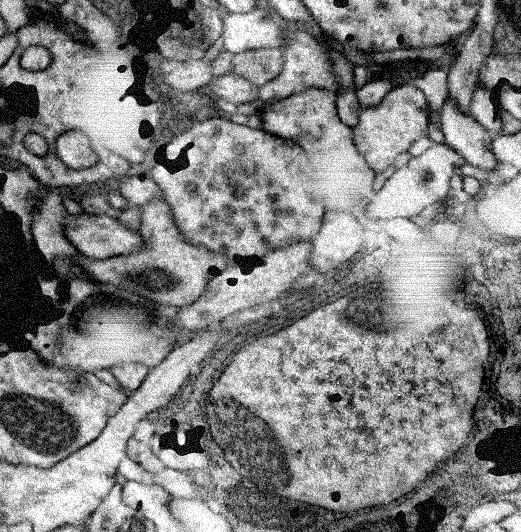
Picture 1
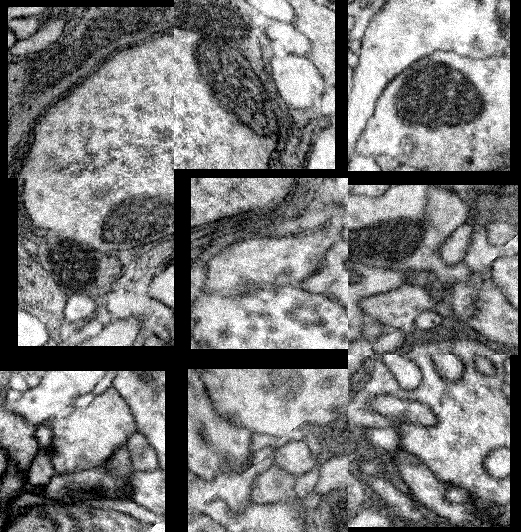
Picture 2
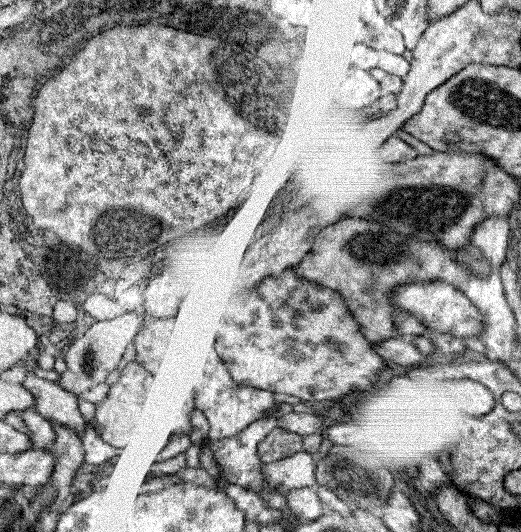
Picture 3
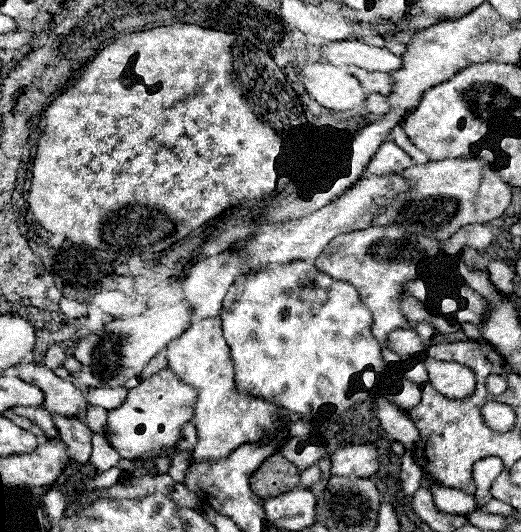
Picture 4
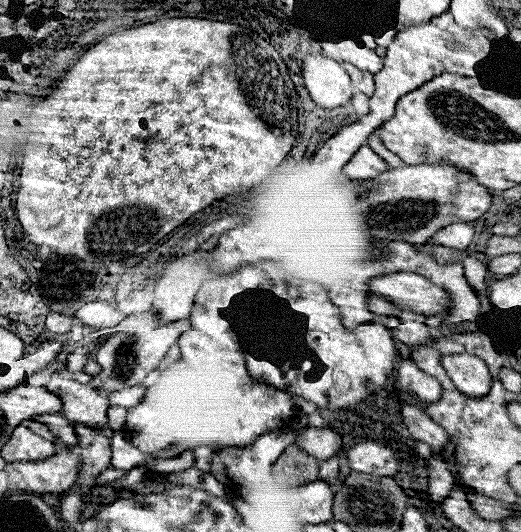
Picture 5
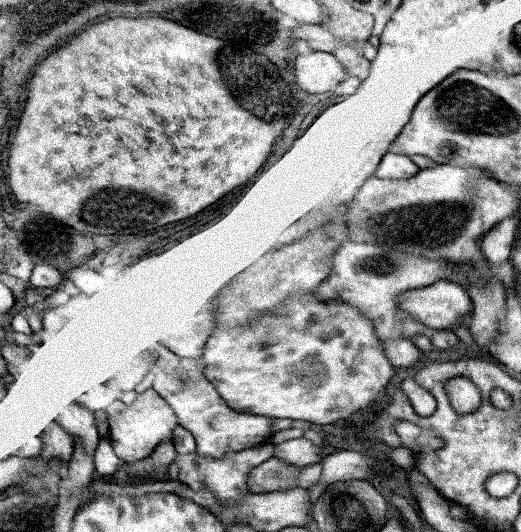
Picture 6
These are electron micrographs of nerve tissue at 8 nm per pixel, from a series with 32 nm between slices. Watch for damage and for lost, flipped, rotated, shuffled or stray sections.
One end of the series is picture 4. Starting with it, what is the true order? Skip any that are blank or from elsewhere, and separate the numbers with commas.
4, 5, 3, 1, 6, 2

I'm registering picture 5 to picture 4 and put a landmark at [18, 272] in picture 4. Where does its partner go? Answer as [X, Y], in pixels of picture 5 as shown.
[6, 287]

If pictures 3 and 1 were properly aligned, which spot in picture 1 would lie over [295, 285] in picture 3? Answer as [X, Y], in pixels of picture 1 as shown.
[226, 251]

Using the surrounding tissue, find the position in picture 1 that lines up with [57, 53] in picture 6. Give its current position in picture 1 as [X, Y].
[448, 456]

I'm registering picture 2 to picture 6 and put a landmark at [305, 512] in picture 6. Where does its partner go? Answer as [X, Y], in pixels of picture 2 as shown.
[304, 521]

